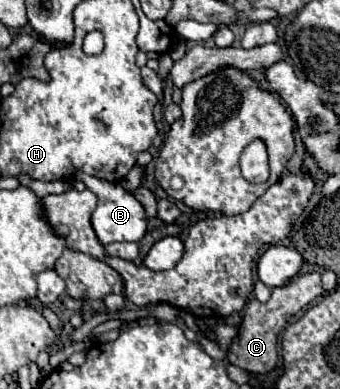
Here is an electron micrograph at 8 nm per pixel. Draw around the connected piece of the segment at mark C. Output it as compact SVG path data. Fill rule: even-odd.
M307 273L297 275L283 287L275 287L271 293L271 299L267 303L259 303L257 299L251 299L245 305L243 321L239 325L239 335L233 339L227 359L231 365L237 365L249 373L269 373L277 365L277 335L287 325L291 317L295 317L299 311L303 311L311 301L323 295L321 289L321 273Z

